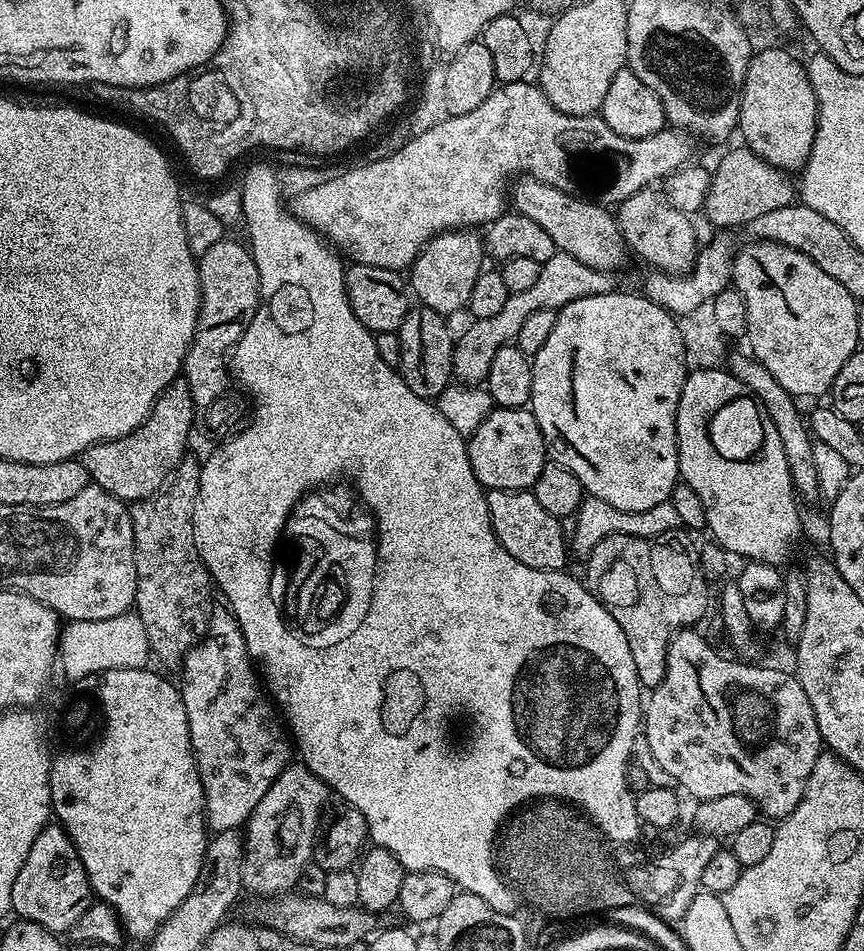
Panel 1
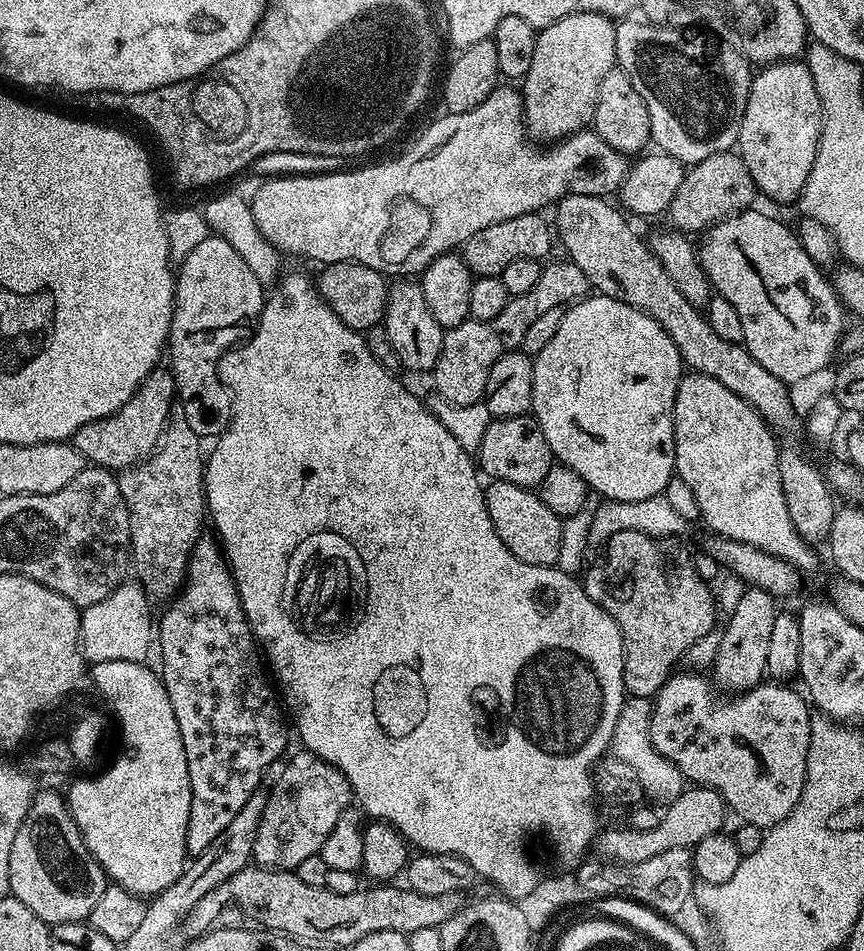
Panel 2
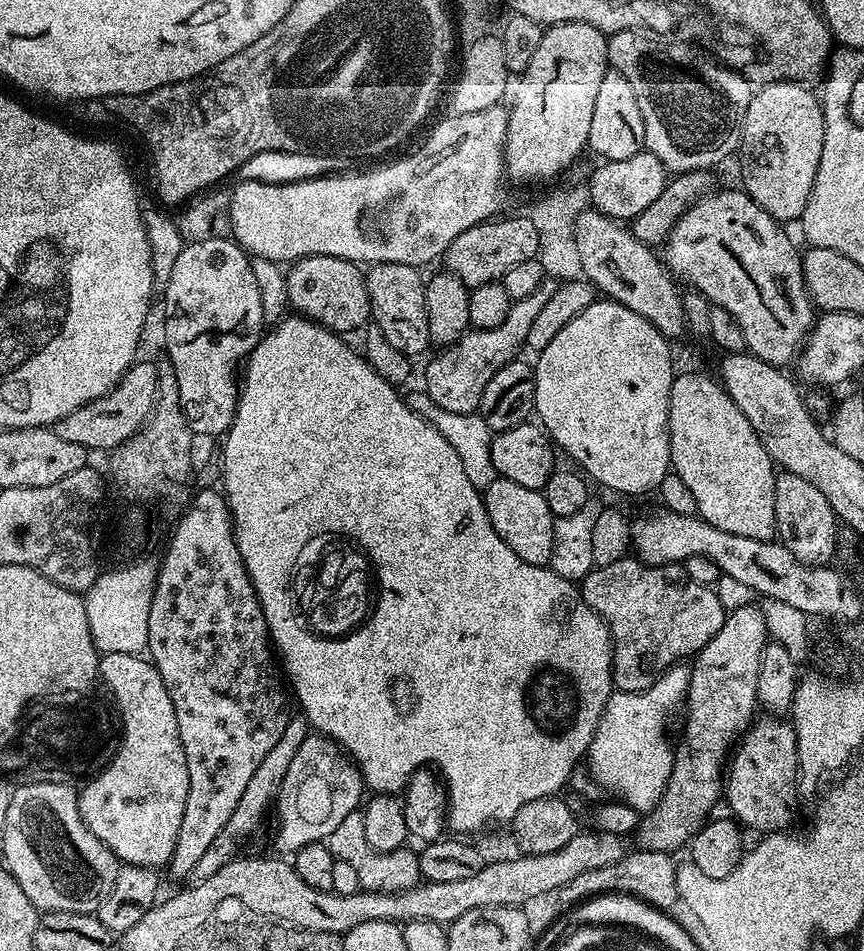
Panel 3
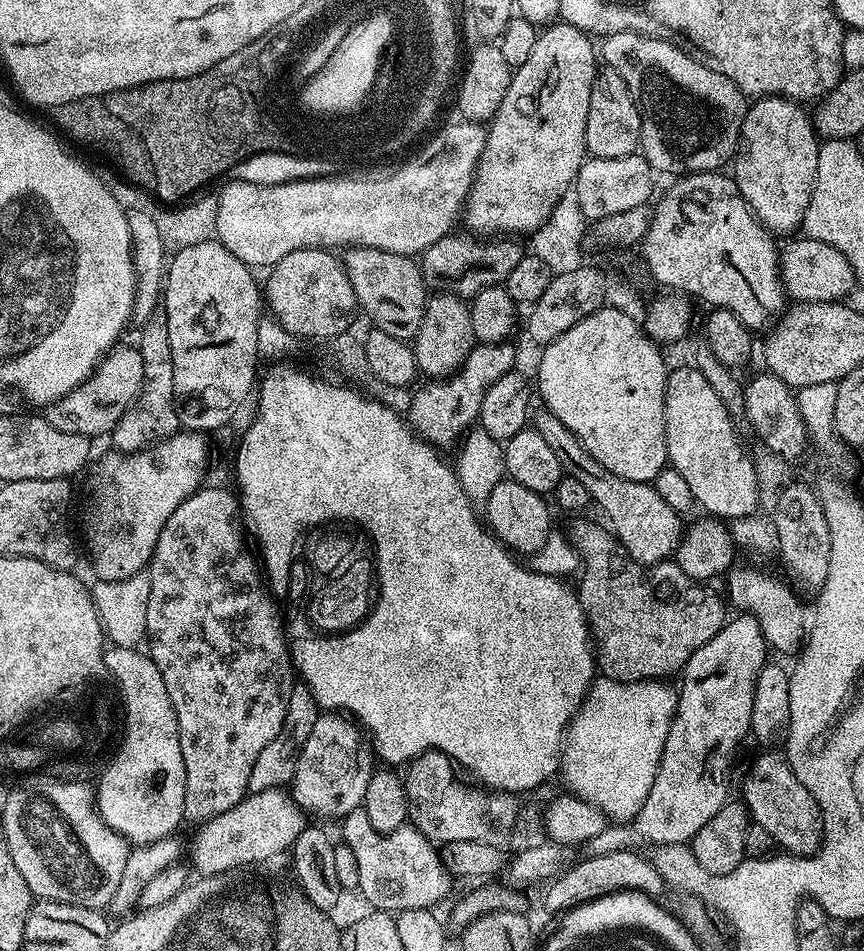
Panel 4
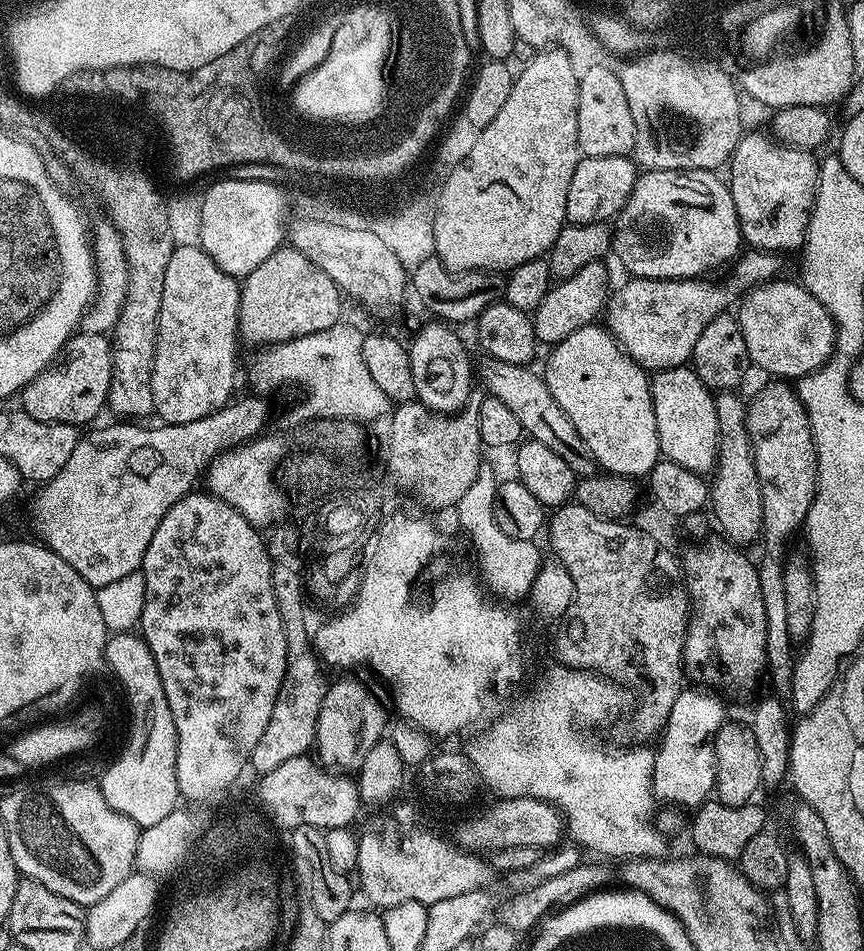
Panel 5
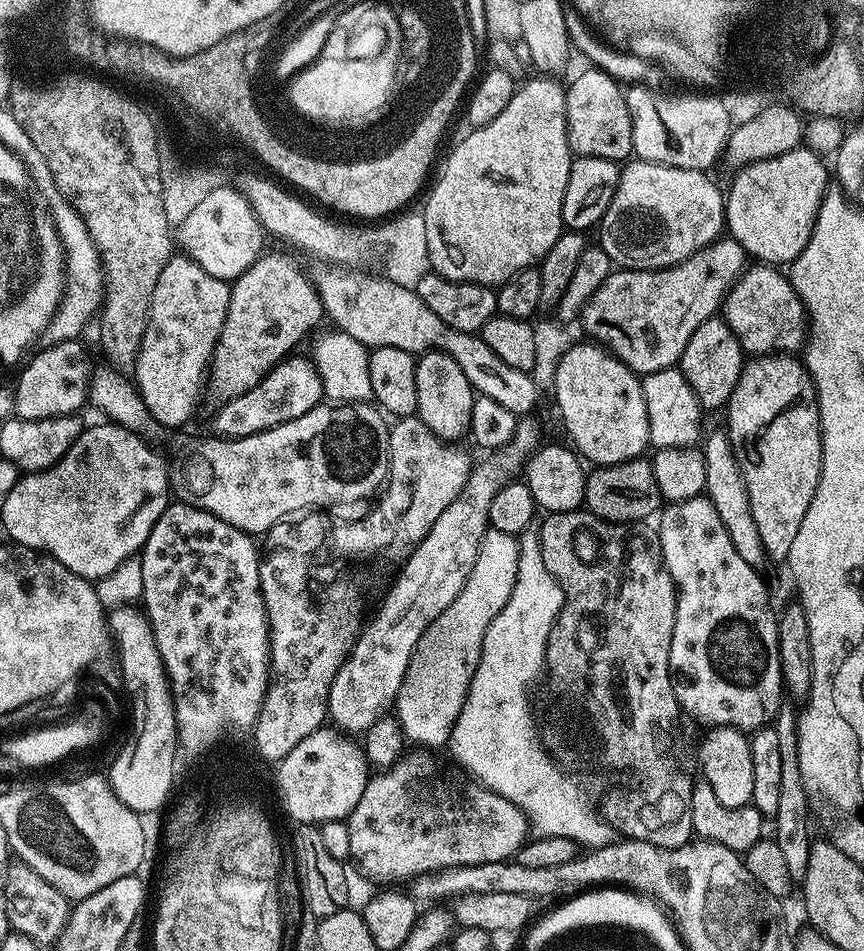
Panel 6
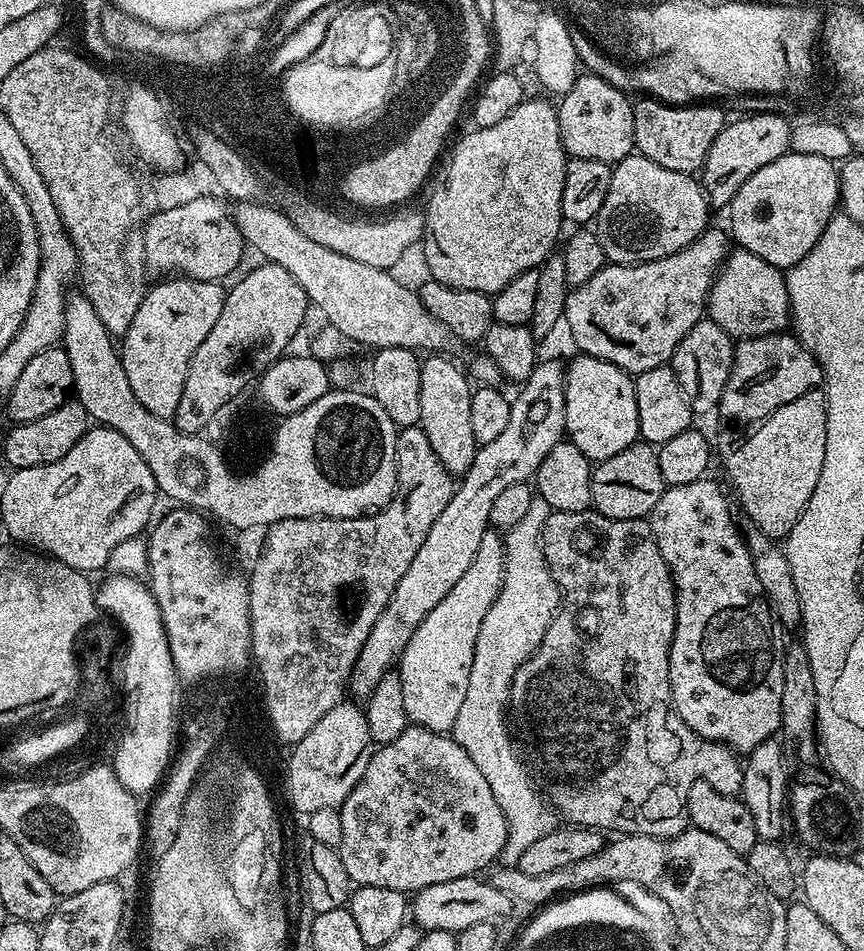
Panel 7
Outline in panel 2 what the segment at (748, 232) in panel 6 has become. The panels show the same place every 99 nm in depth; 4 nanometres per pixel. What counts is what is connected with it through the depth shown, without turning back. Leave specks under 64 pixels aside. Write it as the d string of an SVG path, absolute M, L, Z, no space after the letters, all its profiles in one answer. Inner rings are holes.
M786 60L761 67L753 75L746 110L742 114L738 154L743 158L746 170L750 170L750 178L756 184L757 193L761 197L769 196L780 204L788 204L791 200L792 203L799 201L800 193L806 186L806 178L810 178L814 158L818 154L821 134L822 106L818 90L814 90L814 78L810 78L807 63Z

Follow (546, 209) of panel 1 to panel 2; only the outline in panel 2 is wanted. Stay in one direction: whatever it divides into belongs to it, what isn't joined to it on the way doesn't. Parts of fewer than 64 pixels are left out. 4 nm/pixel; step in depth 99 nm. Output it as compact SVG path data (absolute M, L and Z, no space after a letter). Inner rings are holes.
M565 196L555 205L554 228L558 233L559 243L561 240L565 250L568 251L567 259L576 264L578 270L582 270L582 274L586 274L589 285L599 295L622 300L625 304L634 306L639 312L644 312L650 318L654 318L654 322L658 322L658 326L662 326L662 330L666 330L666 334L670 334L674 346L678 346L680 359L693 373L714 378L718 382L722 382L722 386L726 386L726 390L734 390L734 394L738 394L747 404L752 405L761 418L766 421L768 427L777 433L794 427L798 423L798 417L795 410L792 409L792 403L788 397L789 385L776 378L774 374L770 374L770 370L766 370L766 366L762 366L762 362L755 360L743 344L726 342L723 338L718 338L718 334L714 334L705 313L701 309L695 308L682 296L681 290L678 290L678 286L671 280L670 274L660 264L659 259L646 243L645 237L640 237L628 225L629 217L615 203L613 203L614 205L608 203L612 202L598 196Z

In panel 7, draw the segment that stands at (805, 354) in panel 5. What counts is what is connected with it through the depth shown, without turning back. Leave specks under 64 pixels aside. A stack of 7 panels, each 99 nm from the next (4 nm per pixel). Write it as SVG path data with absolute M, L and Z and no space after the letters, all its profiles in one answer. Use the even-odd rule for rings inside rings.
M733 247L719 265L718 275L709 287L706 316L733 338L755 338L787 329L790 309L785 273L758 258L758 254Z

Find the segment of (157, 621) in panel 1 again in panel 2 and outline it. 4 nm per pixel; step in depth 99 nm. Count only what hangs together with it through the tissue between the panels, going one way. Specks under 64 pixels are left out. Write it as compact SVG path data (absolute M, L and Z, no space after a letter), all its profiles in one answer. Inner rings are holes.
M182 418L169 419L164 435L151 456L131 468L123 469L118 479L122 498L131 516L130 552L134 557L134 576L143 586L144 593L153 601L168 602L180 591L188 570L188 557L195 546L200 532L200 519L206 516L206 497L204 495L204 470L206 467L206 452L200 449L202 438L190 430L190 422Z

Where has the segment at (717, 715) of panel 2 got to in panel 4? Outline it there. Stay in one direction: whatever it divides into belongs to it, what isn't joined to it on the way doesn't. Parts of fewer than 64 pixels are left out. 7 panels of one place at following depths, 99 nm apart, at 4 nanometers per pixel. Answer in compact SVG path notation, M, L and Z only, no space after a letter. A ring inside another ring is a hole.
M760 754L752 764L752 769L748 772L748 777L744 780L744 797L742 803L748 809L751 823L762 826L766 834L770 834L773 845L785 848L785 853L793 857L800 858L803 852L815 854L820 851L820 841L824 839L824 822L820 819L820 807L814 802L810 790L798 782L798 778L792 772L792 767L788 765L787 759L783 755Z

